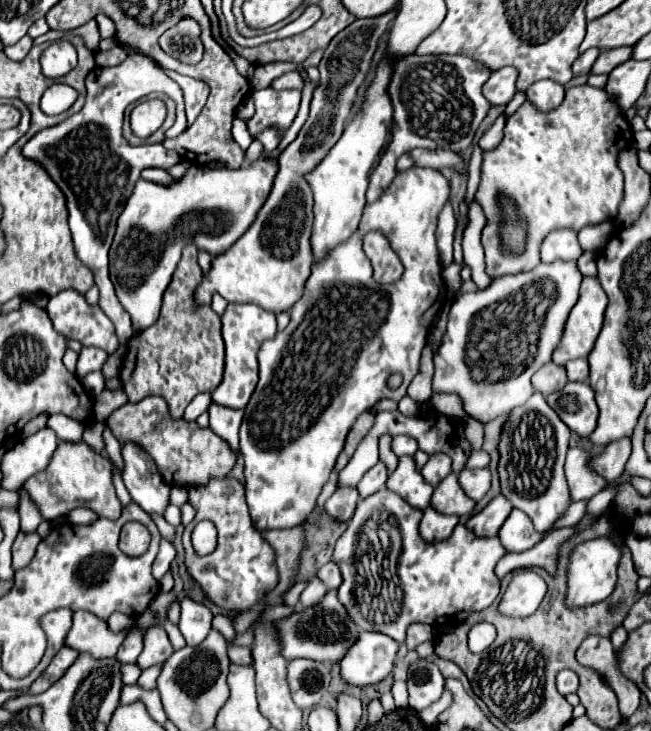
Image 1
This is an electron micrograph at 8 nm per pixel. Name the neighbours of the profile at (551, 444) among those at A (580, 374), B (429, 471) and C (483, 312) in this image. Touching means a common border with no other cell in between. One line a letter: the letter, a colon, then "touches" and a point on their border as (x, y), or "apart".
A: apart
B: apart
C: touches (521, 405)

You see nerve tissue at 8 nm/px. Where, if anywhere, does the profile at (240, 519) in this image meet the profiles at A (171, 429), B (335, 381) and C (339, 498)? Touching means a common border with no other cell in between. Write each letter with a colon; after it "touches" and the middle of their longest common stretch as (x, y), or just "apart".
A: touches (207, 482)
B: touches (249, 512)
C: apart

